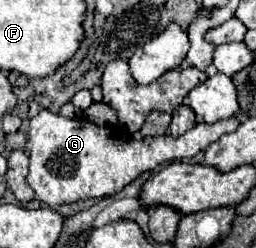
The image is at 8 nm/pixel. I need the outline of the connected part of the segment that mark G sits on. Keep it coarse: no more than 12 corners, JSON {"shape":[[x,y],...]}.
{"shape":[[50,110],[30,118],[26,180],[50,208],[120,192],[240,122],[134,140]]}

